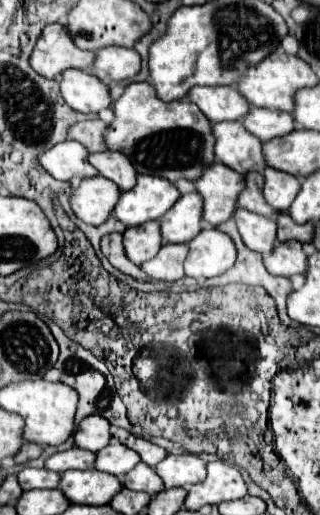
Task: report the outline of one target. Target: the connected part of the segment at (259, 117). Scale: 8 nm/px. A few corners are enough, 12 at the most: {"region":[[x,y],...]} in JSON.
{"region":[[251,108],[243,124],[263,142],[295,130],[289,112]]}

